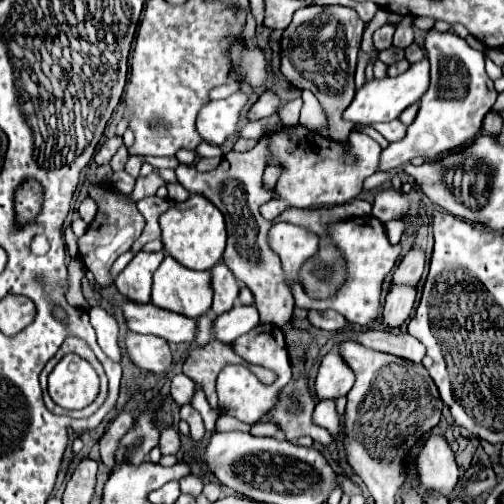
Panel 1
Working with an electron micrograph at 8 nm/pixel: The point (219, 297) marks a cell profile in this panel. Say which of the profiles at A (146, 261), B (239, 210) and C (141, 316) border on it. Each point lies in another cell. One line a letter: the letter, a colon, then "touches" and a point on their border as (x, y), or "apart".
A: apart
B: touches (232, 272)
C: apart

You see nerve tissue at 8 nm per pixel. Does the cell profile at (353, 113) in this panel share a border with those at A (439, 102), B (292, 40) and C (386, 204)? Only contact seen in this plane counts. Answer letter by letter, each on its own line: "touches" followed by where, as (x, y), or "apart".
A: touches (429, 78)
B: touches (348, 105)
C: apart

